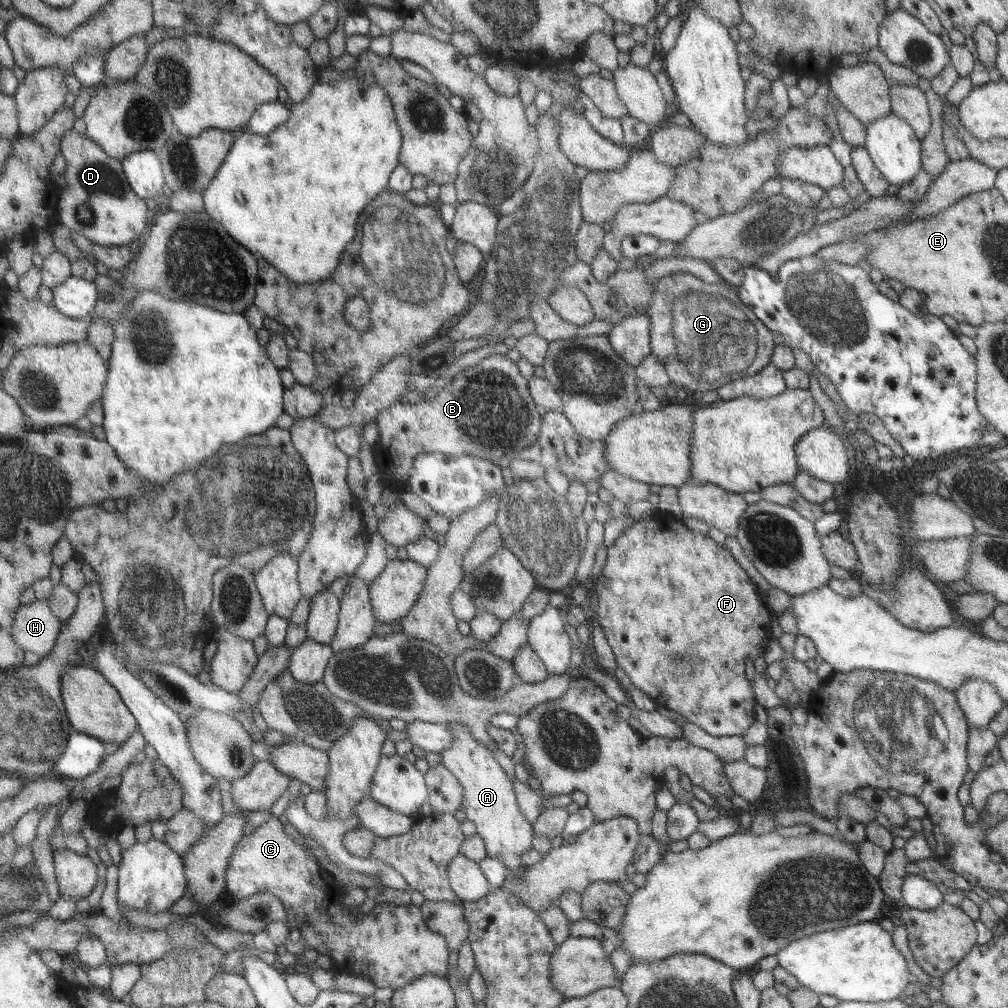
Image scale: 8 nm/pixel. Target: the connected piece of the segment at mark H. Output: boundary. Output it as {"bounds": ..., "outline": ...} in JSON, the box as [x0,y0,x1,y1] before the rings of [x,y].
{"bounds":[12,600,64,657],"outline":[[[49,600],[22,606],[15,616],[12,635],[24,651],[46,657],[56,645],[64,622],[55,616]]]}

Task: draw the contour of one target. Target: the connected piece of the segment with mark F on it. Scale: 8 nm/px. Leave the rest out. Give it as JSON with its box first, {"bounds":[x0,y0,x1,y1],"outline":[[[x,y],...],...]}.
{"bounds":[593,516,770,736],"outline":[[[668,516],[668,522],[653,517],[651,519],[636,520],[631,527],[624,529],[622,534],[616,538],[615,542],[607,548],[607,560],[604,564],[602,573],[593,578],[595,592],[598,593],[598,602],[596,602],[596,620],[602,627],[602,632],[612,647],[616,656],[616,663],[628,676],[631,683],[647,694],[656,705],[674,710],[680,716],[681,720],[687,720],[702,728],[706,733],[712,736],[743,736],[751,729],[754,724],[754,692],[750,690],[752,684],[746,678],[746,658],[749,662],[764,654],[766,634],[770,633],[770,610],[762,604],[758,594],[754,594],[754,584],[750,582],[748,574],[740,568],[740,564],[734,560],[734,556],[726,550],[726,546],[718,546],[714,539],[706,533],[686,528],[672,516]]]}

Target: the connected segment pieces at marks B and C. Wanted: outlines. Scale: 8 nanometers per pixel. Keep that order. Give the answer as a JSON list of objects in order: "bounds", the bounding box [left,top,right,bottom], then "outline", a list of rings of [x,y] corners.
[{"bounds":[375,354,543,486],"outline":[[[490,354],[458,373],[450,384],[447,384],[431,400],[421,400],[411,404],[401,400],[378,413],[375,423],[380,431],[380,460],[388,460],[388,467],[382,472],[390,481],[402,482],[408,486],[412,476],[412,463],[416,456],[423,453],[442,453],[445,455],[466,455],[474,458],[498,462],[502,456],[508,456],[512,450],[528,447],[539,438],[540,424],[543,424],[541,414],[536,410],[535,400],[528,394],[528,380],[522,376],[518,365],[506,355]]]},{"bounds":[221,814,450,989],"outline":[[[272,814],[268,821],[238,841],[230,856],[225,878],[226,888],[221,896],[222,901],[232,904],[256,893],[274,894],[287,910],[285,922],[290,930],[301,930],[304,925],[313,926],[315,932],[322,936],[330,957],[338,954],[340,958],[334,956],[334,960],[336,962],[340,960],[340,964],[348,966],[346,972],[350,972],[352,964],[355,963],[356,972],[366,975],[367,979],[378,988],[390,986],[398,989],[424,975],[446,976],[448,972],[448,956],[450,956],[448,943],[444,936],[428,928],[420,907],[413,903],[407,905],[379,903],[366,914],[363,914],[359,906],[354,904],[347,907],[345,888],[335,880],[334,876],[320,868],[312,851],[303,848],[286,835],[284,824],[276,815]]]}]

